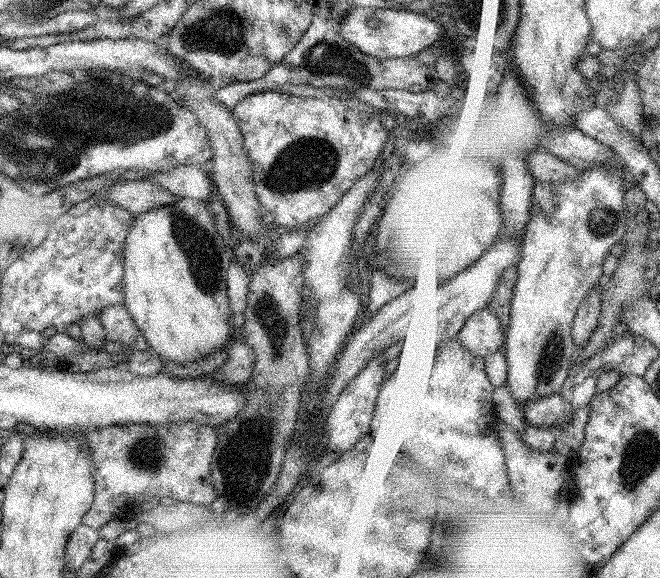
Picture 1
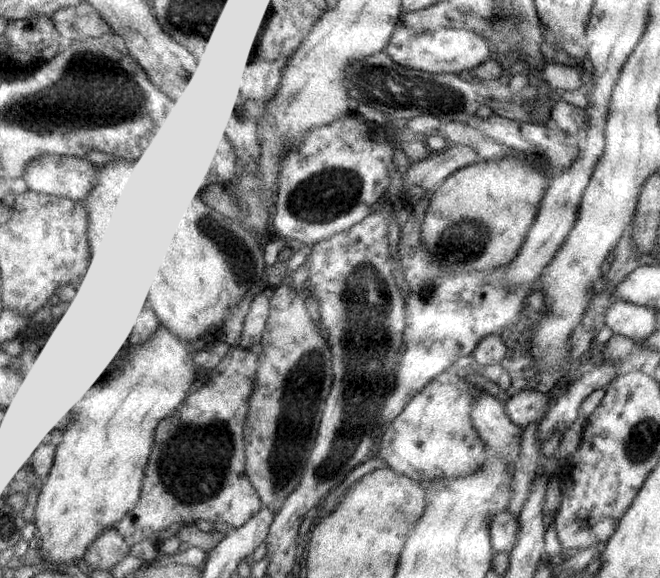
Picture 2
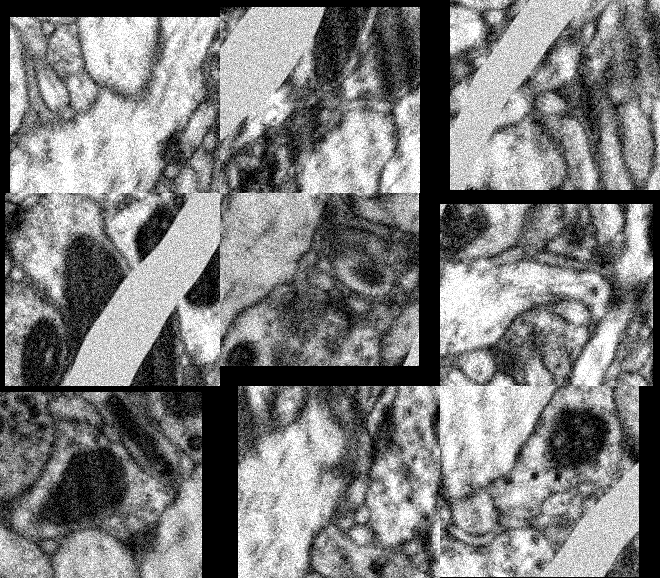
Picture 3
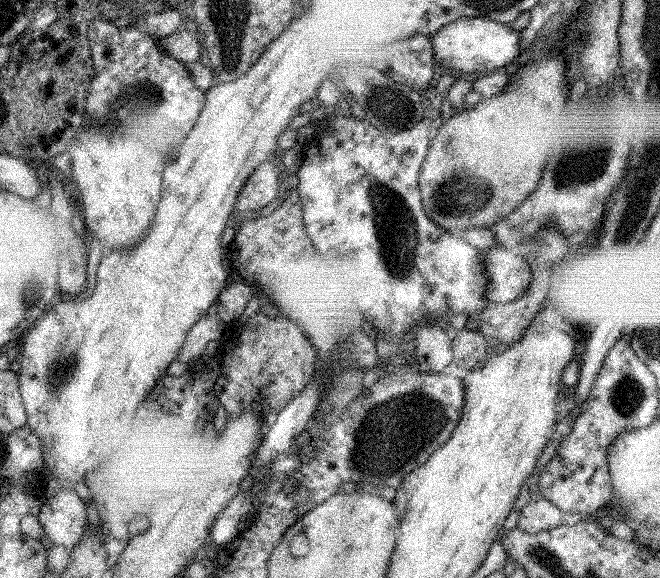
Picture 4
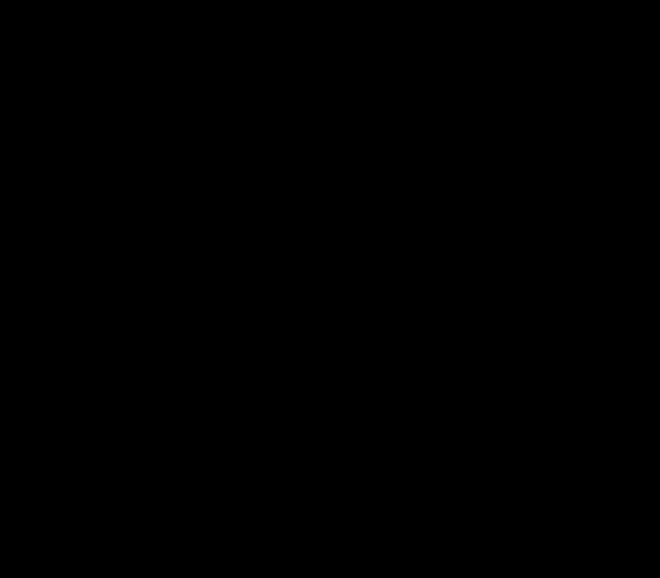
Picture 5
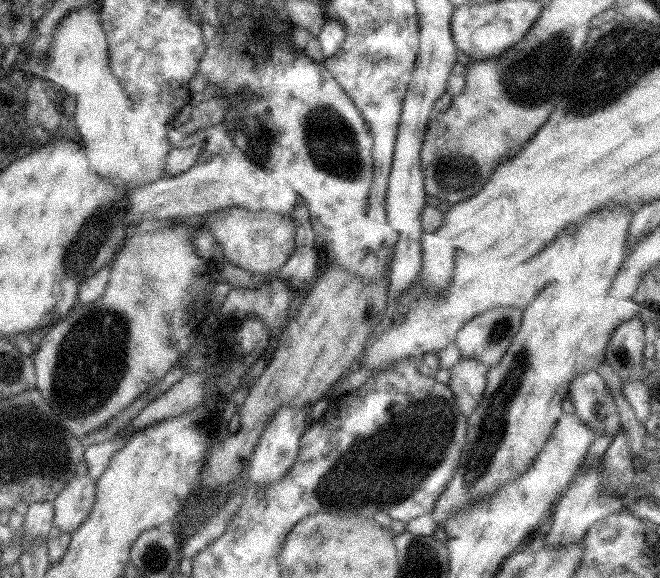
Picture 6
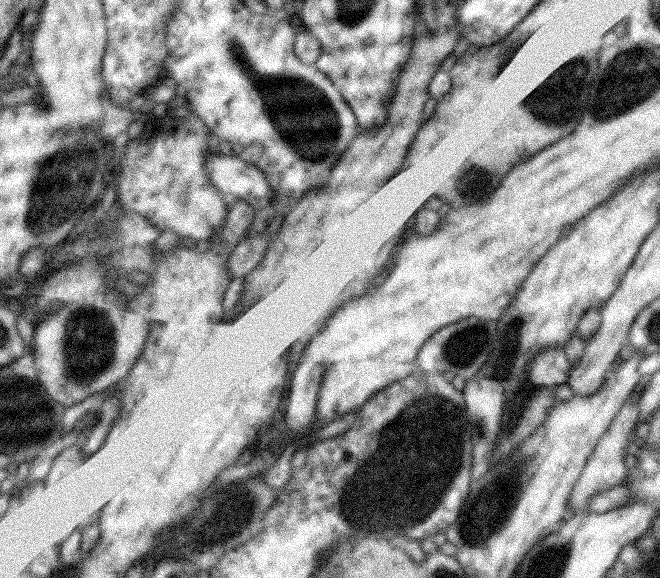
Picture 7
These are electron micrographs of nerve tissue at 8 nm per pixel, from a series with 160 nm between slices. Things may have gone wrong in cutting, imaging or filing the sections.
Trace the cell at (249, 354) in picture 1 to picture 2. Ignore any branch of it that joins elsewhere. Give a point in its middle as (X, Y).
(200, 472)

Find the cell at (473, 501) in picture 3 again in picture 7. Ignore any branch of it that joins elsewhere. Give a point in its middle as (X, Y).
(69, 463)

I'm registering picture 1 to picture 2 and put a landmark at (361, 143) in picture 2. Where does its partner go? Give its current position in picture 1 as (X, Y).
(333, 128)

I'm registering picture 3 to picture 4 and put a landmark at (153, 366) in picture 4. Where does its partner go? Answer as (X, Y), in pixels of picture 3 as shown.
(138, 172)

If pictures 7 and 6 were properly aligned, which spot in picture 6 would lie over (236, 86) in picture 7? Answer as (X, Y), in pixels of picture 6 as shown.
(255, 99)

